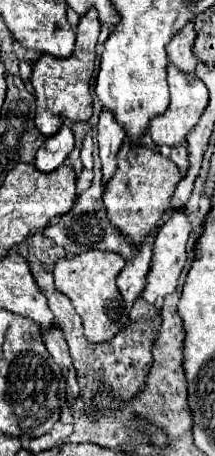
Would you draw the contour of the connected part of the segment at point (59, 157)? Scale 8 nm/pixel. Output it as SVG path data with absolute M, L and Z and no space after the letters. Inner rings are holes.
M63 125L55 135L45 139L43 147L39 147L37 157L35 157L35 167L43 173L55 171L59 165L65 163L73 147L75 147L73 131L67 125Z

